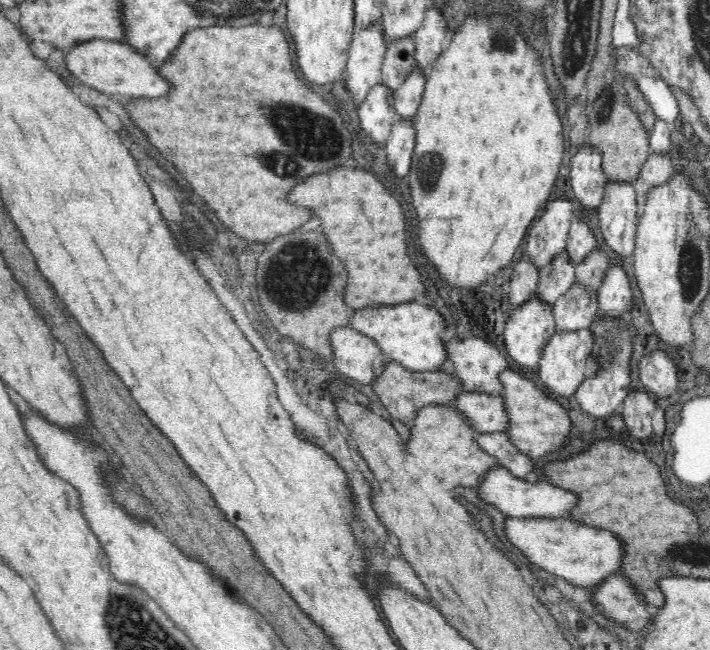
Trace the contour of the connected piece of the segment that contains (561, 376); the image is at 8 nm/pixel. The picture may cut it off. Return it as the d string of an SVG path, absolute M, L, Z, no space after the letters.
M580 329L573 333L555 332L542 351L539 362L538 380L544 384L546 391L554 396L568 398L575 394L584 379L588 377L590 352L594 349L590 329Z

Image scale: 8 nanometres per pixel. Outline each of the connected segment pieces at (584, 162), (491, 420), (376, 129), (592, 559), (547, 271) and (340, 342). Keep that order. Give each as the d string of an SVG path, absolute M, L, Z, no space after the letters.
M586 144L574 151L570 162L570 186L583 211L583 220L592 220L596 208L603 199L606 177L602 172L602 158L595 150L588 150Z
M463 391L449 404L474 433L503 432L506 427L506 413L502 412L499 395Z
M384 85L370 89L364 102L357 108L360 128L378 148L385 148L394 123L399 120L398 113L392 107L393 94Z
M564 516L560 518L541 517L538 519L520 519L508 518L504 522L504 534L508 538L508 542L512 546L516 546L530 564L534 564L536 568L560 576L564 578L568 584L574 586L590 587L600 584L604 578L612 576L618 570L618 558L622 558L622 548L618 546L618 538L614 538L614 534L606 534L606 530L598 530L598 528L590 528L590 526L582 526L578 522L566 519Z
M562 251L553 261L539 270L535 300L544 305L553 305L575 283L575 266L570 265L566 251Z
M346 326L337 328L330 333L331 363L336 366L336 372L348 376L358 384L371 384L383 370L383 366L390 358L386 358L368 337L362 333L354 332L354 329Z

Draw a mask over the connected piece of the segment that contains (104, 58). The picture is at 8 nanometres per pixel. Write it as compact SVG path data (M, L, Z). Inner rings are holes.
M92 40L65 48L64 62L70 74L74 75L87 89L96 89L106 95L120 94L133 98L158 98L170 90L170 85L159 78L153 64L142 59L130 46L118 41Z

